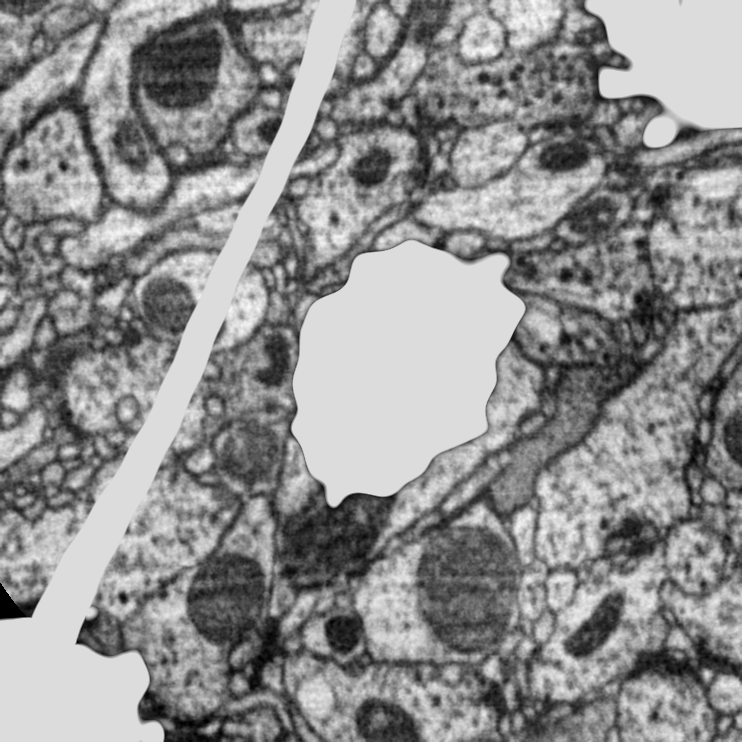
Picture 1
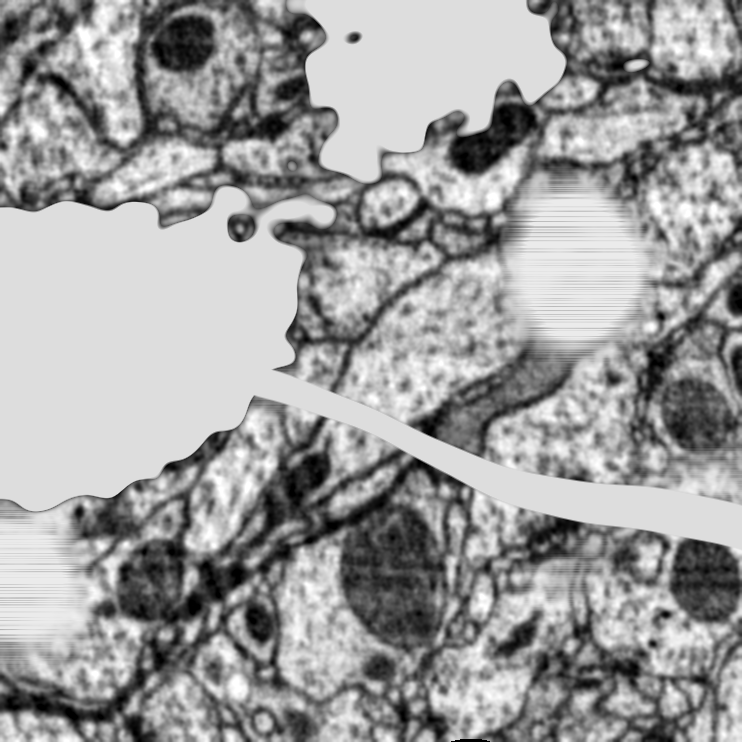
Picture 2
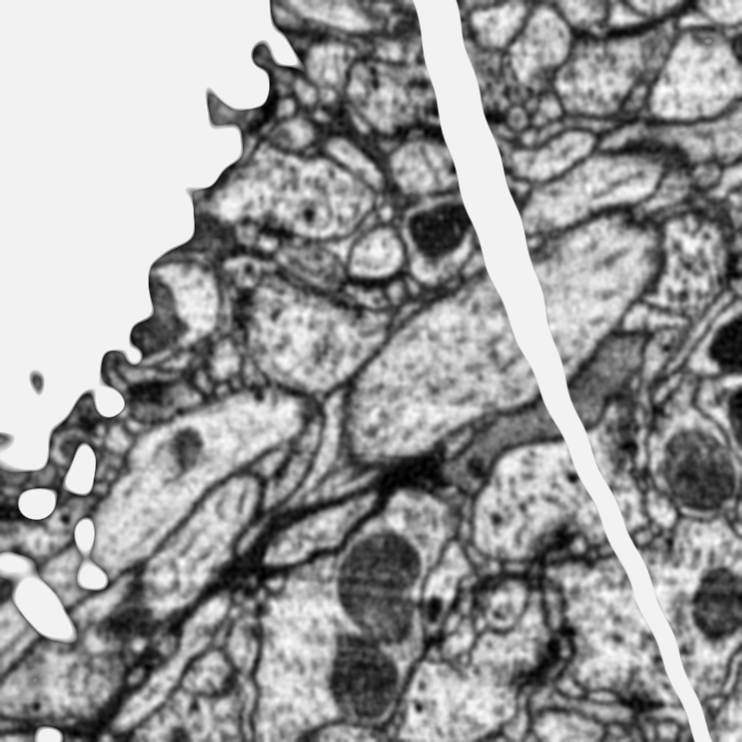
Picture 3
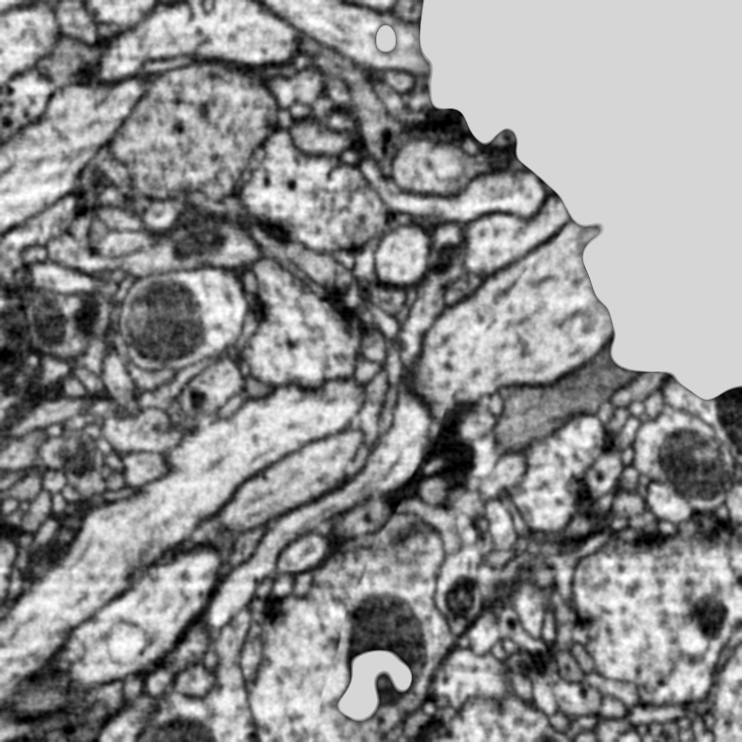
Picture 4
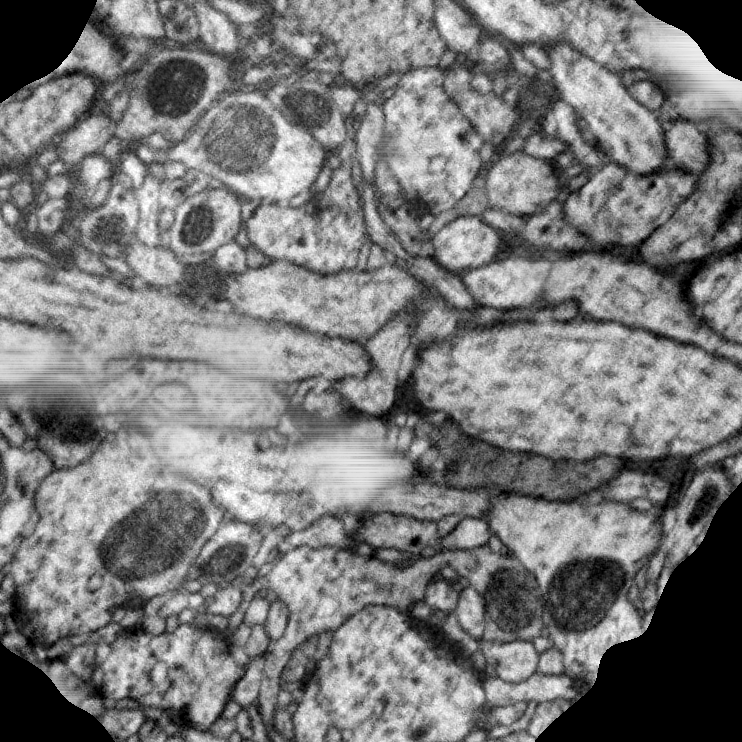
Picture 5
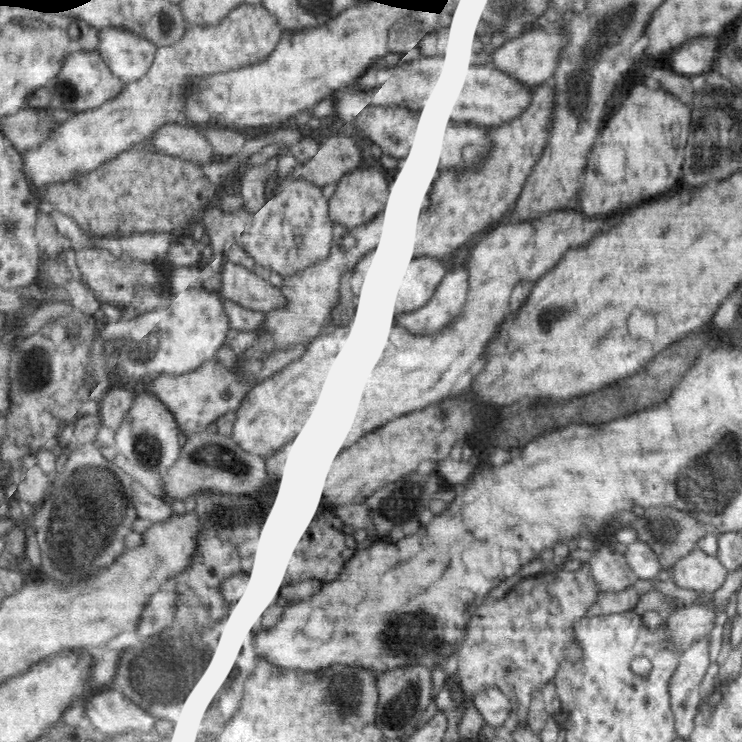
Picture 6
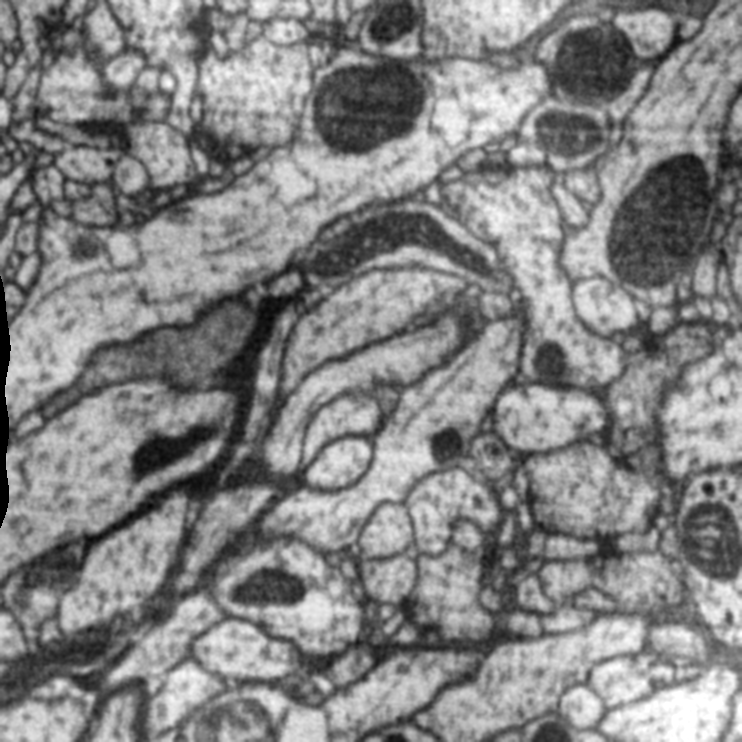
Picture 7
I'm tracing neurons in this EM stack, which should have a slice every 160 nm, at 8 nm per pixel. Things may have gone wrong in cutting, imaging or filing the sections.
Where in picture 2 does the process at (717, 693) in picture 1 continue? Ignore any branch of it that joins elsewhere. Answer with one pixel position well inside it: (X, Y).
(625, 702)

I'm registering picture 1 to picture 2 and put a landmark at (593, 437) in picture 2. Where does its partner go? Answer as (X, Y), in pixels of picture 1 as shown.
(650, 474)

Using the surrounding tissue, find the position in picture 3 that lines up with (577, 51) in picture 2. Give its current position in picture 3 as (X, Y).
(591, 99)

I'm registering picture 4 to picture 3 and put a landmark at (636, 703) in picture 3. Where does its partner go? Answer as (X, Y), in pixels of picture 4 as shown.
(653, 686)

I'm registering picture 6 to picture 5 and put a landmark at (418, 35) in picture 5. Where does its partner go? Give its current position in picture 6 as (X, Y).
(186, 173)

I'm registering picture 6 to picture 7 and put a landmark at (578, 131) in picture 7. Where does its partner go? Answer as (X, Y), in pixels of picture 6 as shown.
(169, 614)

